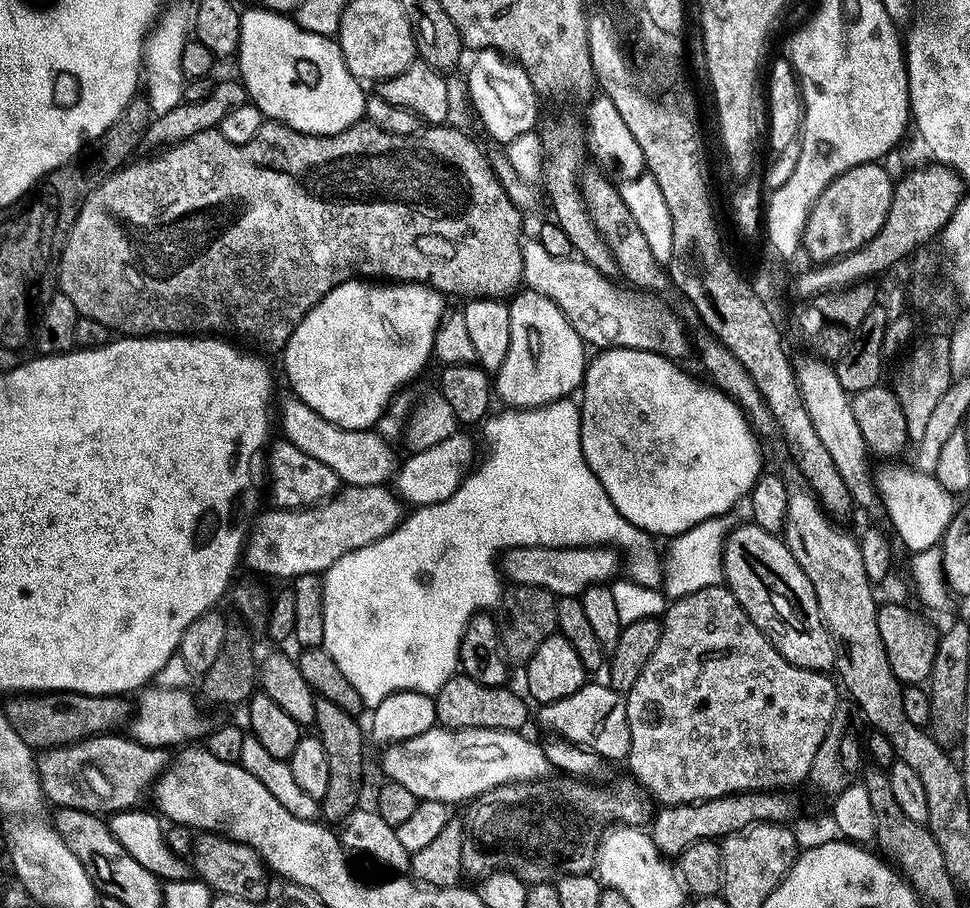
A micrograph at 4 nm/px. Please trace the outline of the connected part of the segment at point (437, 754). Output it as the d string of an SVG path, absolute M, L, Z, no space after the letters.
M434 726L409 740L392 742L384 752L384 772L389 781L406 786L417 801L436 800L439 804L455 806L471 802L476 797L502 784L516 784L520 781L535 781L536 776L550 772L550 765L541 745L527 740L520 732L486 730L485 728L442 728Z

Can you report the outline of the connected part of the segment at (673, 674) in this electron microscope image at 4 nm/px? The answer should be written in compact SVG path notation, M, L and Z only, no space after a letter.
M727 586L715 588L703 588L697 592L691 592L689 596L682 596L671 601L668 613L662 616L662 627L660 630L660 641L654 654L642 666L642 674L638 674L638 682L630 686L626 694L626 718L630 726L630 750L626 767L629 768L631 779L635 780L645 793L653 801L661 800L660 804L698 804L703 800L720 799L744 792L775 792L777 790L792 790L796 783L807 781L810 774L810 766L814 762L814 754L822 746L822 738L826 738L830 722L834 718L836 701L838 699L838 684L827 672L815 672L806 670L802 666L794 666L774 650L774 646L750 622L746 610L734 598L734 594Z

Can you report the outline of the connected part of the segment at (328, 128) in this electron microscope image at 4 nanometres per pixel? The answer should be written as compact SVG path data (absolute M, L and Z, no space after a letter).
M263 6L257 8L244 8L240 13L240 50L238 53L238 61L240 60L239 79L244 85L244 89L248 91L248 98L251 103L255 104L256 109L265 116L269 121L279 122L290 126L299 132L306 134L314 134L315 136L329 136L330 134L338 134L342 130L346 130L352 124L361 123L365 119L364 101L366 92L363 92L361 81L355 80L350 74L350 70L346 66L344 56L340 53L339 43L331 36L319 36L318 34L304 32L303 29L296 24L295 19L291 15L283 12L273 12L272 9Z

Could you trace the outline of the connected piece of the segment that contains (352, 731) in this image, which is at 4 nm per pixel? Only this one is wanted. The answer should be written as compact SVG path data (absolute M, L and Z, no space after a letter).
M317 696L316 698L316 723L314 725L315 731L318 733L320 741L322 742L322 746L326 746L326 758L330 765L330 783L328 783L328 787L326 789L326 794L324 795L324 799L322 801L322 812L326 817L329 816L330 819L339 821L341 818L350 815L355 808L361 803L360 800L360 779L364 776L364 736L366 740L366 732L360 729L360 724L356 721L357 717L353 715L353 713L347 712L346 710L342 710L342 706L334 706L334 702L330 702L326 698L322 698L321 696Z

